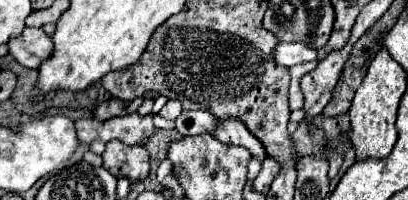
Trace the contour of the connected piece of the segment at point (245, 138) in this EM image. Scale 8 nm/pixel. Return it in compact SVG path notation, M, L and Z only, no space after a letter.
M229 118L229 120L219 120L217 128L213 132L213 136L217 140L221 140L223 144L237 144L243 146L251 152L251 156L257 156L259 160L265 160L265 148L261 146L261 142L247 130L247 126L237 120L237 118Z

